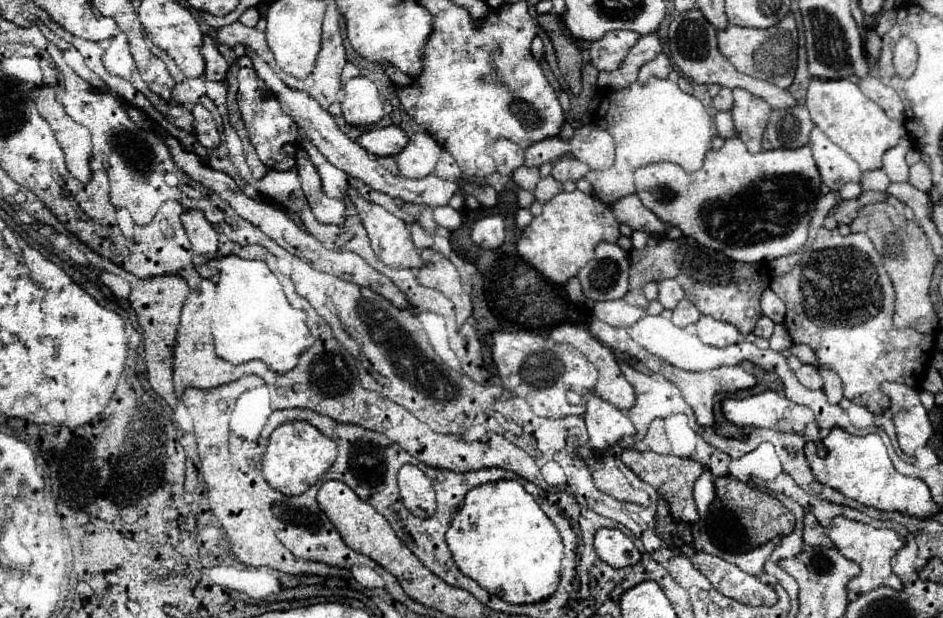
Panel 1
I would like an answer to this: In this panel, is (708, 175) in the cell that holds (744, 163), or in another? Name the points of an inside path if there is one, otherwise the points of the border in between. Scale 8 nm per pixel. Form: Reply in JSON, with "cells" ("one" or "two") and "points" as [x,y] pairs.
{"cells":"one","points":[[726,166]]}

